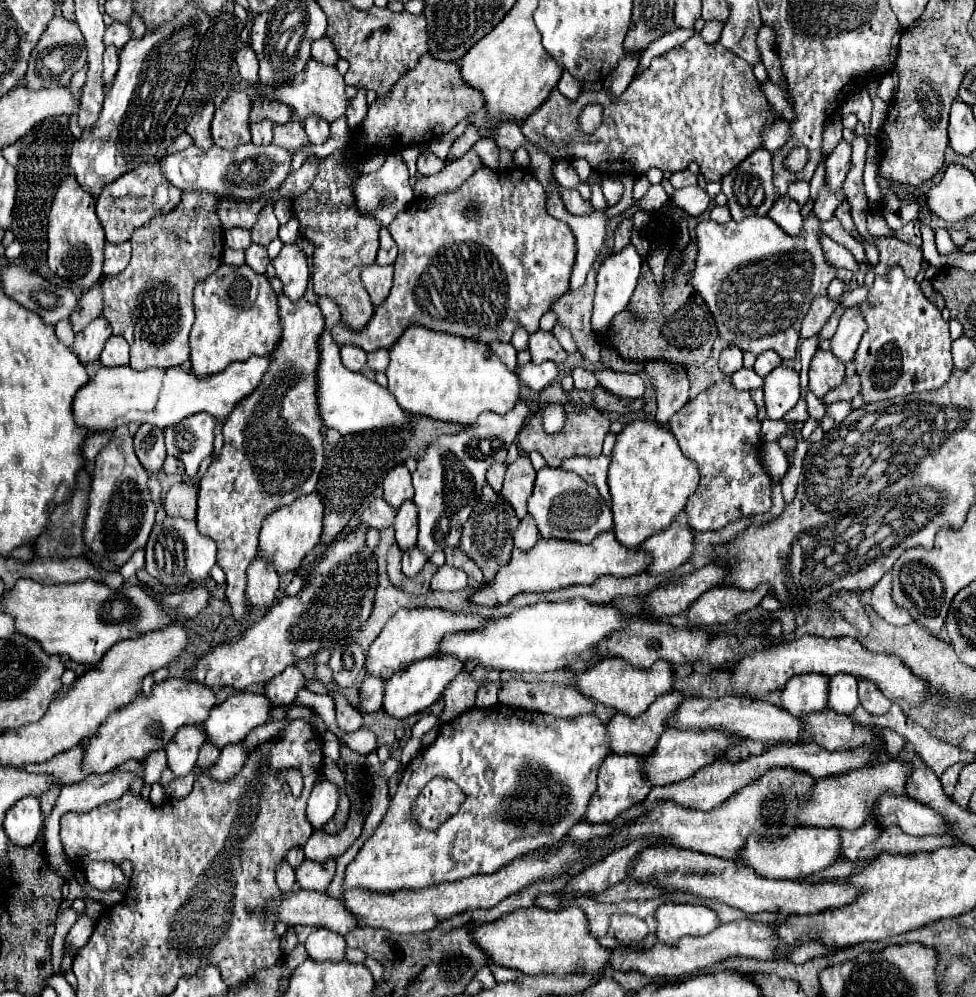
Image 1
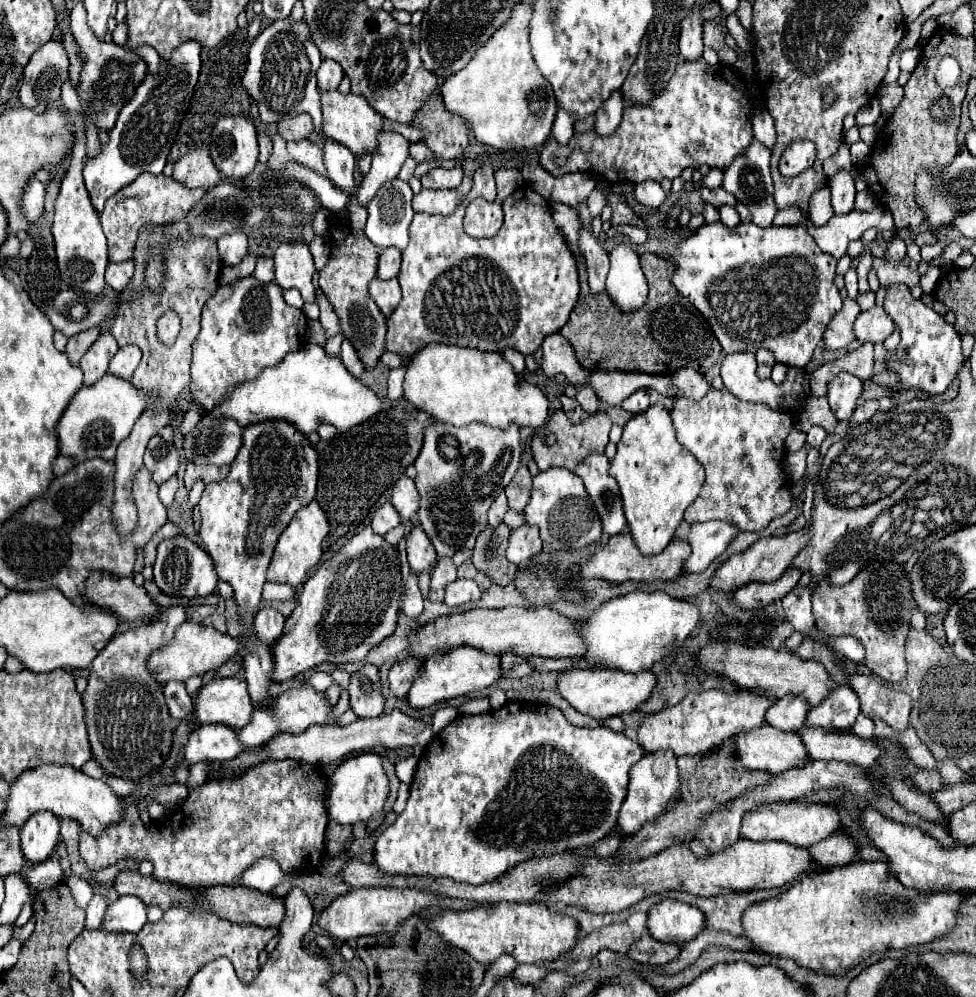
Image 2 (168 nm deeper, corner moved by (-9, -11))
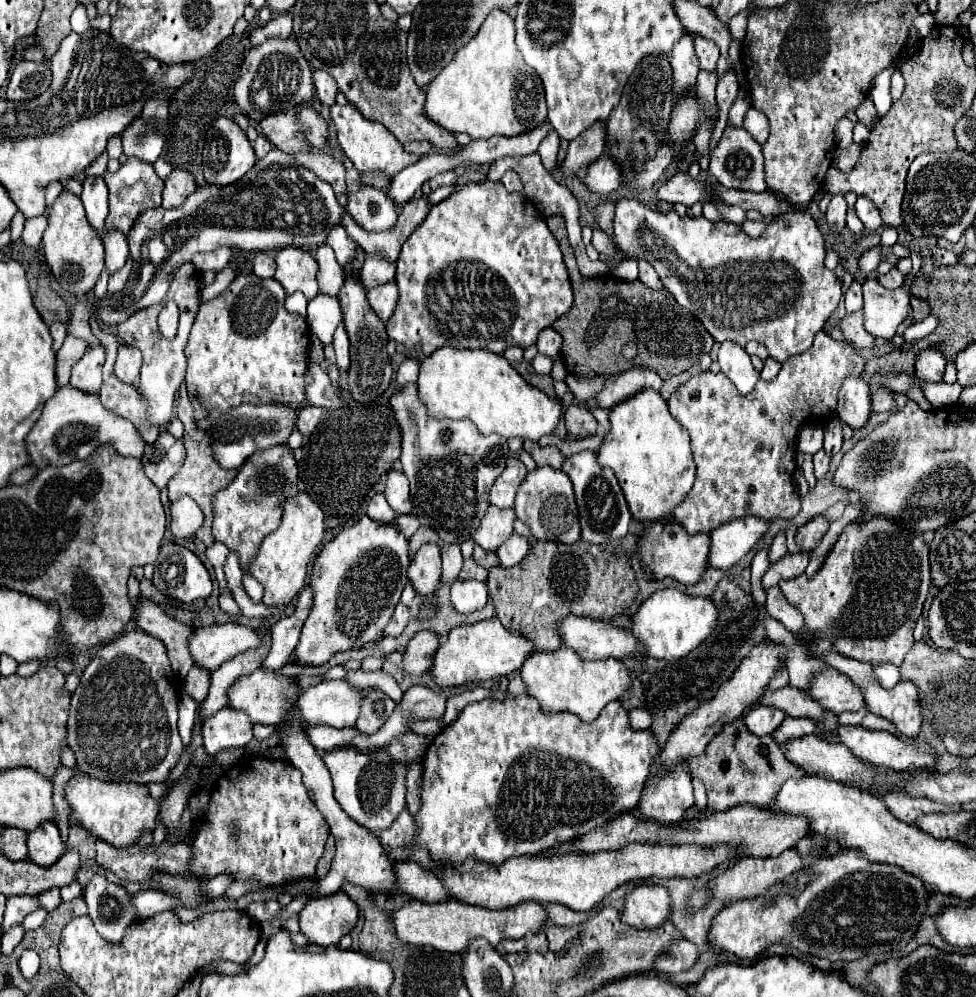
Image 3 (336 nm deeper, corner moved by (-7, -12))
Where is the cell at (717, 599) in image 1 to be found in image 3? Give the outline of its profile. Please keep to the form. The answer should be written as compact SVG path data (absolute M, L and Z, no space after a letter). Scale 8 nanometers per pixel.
M802 552L802 554L786 554L782 560L774 562L768 568L768 572L762 576L762 588L768 590L772 586L778 586L780 580L788 580L788 578L804 574L808 562L810 562L810 556L806 552Z

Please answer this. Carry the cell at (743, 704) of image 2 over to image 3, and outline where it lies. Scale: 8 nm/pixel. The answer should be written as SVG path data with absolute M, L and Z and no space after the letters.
M784 686L774 692L766 688L766 692L758 698L758 704L770 704L774 708L780 708L788 716L806 716L818 720L828 734L834 734L838 728L838 716L834 712L820 708L820 704L806 696L800 688Z

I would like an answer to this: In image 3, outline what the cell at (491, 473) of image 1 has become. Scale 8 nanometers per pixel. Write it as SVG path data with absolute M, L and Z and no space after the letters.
M490 506L480 522L480 528L474 532L474 542L480 544L484 550L494 552L512 534L514 520L516 514L512 508Z

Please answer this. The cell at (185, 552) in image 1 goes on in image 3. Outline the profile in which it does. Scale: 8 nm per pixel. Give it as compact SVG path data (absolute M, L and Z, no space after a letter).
M166 542L154 564L154 586L170 598L180 602L194 602L208 598L212 592L212 580L200 558L184 546Z

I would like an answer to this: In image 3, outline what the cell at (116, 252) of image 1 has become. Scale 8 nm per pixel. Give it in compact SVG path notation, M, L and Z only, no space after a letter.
M128 260L128 262L118 270L118 272L114 272L114 274L110 276L110 280L108 280L108 292L110 292L110 294L120 292L120 290L124 288L130 270L132 270L132 260Z

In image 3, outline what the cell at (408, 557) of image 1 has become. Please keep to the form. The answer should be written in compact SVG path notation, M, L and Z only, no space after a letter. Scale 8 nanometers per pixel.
M398 604L396 610L394 610L394 614L392 614L392 620L388 622L388 626L384 630L384 634L386 636L398 636L406 628L406 624L410 622L410 616L412 616L410 608L404 606L404 604Z

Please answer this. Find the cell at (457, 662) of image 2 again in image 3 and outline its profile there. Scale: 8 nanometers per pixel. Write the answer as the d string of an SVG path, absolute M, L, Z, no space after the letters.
M496 618L482 620L476 624L452 628L448 636L440 640L440 646L432 660L430 674L438 684L438 688L456 688L468 682L498 680L502 676L510 676L512 672L516 672L524 664L526 656L530 656L532 652L534 652L534 646L526 638L506 630L500 624L500 620Z

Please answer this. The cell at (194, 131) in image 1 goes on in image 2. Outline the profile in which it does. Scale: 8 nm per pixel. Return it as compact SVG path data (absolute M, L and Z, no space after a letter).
M196 147L186 157L174 163L172 179L184 183L190 189L208 189L222 181L216 167L212 167L212 159L208 159L208 147Z

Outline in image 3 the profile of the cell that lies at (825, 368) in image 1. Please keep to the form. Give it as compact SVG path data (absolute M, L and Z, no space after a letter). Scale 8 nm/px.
M846 378L838 392L838 418L850 428L862 428L870 416L870 390L862 378Z

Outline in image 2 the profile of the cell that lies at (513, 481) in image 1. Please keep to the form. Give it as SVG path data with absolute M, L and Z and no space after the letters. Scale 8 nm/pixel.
M520 465L518 471L516 471L516 475L512 477L512 481L504 487L510 509L524 511L524 507L528 503L530 489L532 489L532 475L530 475L530 471L528 471L526 465Z

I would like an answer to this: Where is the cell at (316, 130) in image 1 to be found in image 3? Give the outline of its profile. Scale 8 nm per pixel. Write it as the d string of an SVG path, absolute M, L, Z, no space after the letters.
M360 186L356 192L348 192L346 210L368 232L388 230L398 218L398 212L390 204L386 192L372 186Z

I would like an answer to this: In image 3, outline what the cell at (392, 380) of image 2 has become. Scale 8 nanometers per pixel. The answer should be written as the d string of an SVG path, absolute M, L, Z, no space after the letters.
M412 358L404 360L396 372L396 384L398 388L404 388L406 384L412 384L416 378L418 378L418 370L420 370L420 364Z

